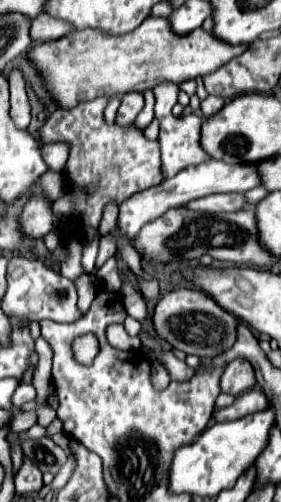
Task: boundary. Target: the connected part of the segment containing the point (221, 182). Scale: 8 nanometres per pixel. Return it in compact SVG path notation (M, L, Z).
M207 161L207 163L191 165L183 171L179 171L175 177L165 179L161 185L151 187L141 193L135 193L127 203L121 203L119 227L129 239L133 239L145 223L161 217L171 207L183 207L185 203L189 203L193 199L213 195L213 193L245 193L245 191L257 187L259 183L261 181L255 171L255 165L229 165L223 161Z

